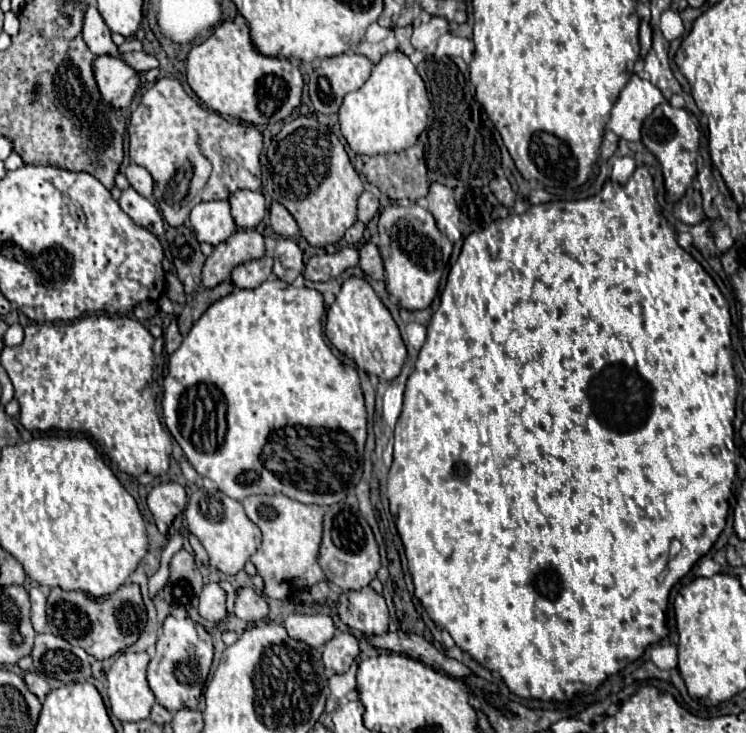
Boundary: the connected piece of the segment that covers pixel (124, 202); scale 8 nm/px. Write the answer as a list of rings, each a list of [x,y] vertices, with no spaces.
[[[132,187],[122,191],[122,197],[120,197],[120,207],[122,211],[138,225],[138,227],[144,227],[159,237],[164,234],[163,219],[158,213],[158,209],[154,207],[154,203],[146,197],[142,197],[140,193],[136,193]]]

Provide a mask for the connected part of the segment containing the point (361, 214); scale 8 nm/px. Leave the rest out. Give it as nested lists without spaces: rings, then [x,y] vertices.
[[[364,191],[360,195],[360,199],[358,199],[358,221],[368,225],[374,219],[374,215],[378,213],[378,209],[380,209],[378,197],[374,193],[370,193],[370,191]]]

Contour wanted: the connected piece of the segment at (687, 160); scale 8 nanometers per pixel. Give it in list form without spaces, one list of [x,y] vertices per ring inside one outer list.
[[[662,103],[656,107],[642,125],[642,143],[650,153],[656,155],[656,159],[662,165],[664,185],[666,185],[666,201],[678,203],[686,189],[692,185],[696,175],[696,159],[698,159],[698,143],[700,143],[700,131],[698,121],[692,113],[686,109],[676,109],[670,103]]]

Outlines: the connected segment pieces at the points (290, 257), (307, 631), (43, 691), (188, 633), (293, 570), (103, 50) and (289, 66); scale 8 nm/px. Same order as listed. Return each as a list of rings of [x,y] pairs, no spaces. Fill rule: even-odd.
[[[280,239],[274,251],[274,275],[284,283],[292,283],[304,273],[302,251],[292,239]]]
[[[292,613],[286,617],[284,627],[292,639],[304,641],[316,649],[326,645],[336,633],[332,617],[326,613]]]
[[[26,673],[24,675],[24,683],[40,701],[50,693],[50,685],[42,677],[38,677],[36,673]]]
[[[168,615],[162,625],[162,633],[156,641],[156,655],[148,665],[148,685],[156,695],[156,701],[166,707],[170,713],[178,709],[196,709],[202,687],[210,673],[214,655],[214,645],[210,635],[200,623],[194,623],[190,617],[176,619]]]
[[[252,495],[242,501],[242,507],[250,521],[262,531],[262,551],[252,555],[252,563],[258,567],[264,579],[264,595],[270,599],[282,599],[294,591],[314,585],[324,579],[318,565],[318,547],[322,539],[322,517],[320,505],[304,505],[286,495]]]
[[[88,7],[86,15],[84,15],[84,41],[90,47],[90,51],[94,53],[94,57],[102,57],[102,55],[120,57],[118,45],[112,41],[110,29],[104,23],[104,19],[96,7]]]
[[[232,21],[222,23],[212,37],[190,49],[186,57],[188,85],[200,101],[220,115],[238,117],[252,125],[268,125],[286,119],[302,97],[302,75],[290,59],[266,57],[256,51],[250,29]]]

